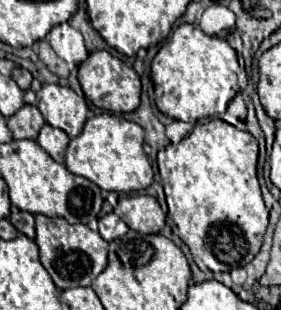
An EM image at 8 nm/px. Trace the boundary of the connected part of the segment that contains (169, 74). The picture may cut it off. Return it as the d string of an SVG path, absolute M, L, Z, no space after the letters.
M184 23L168 35L152 61L154 103L160 113L188 123L218 117L240 91L238 71L238 54L226 39L204 35L196 25Z

